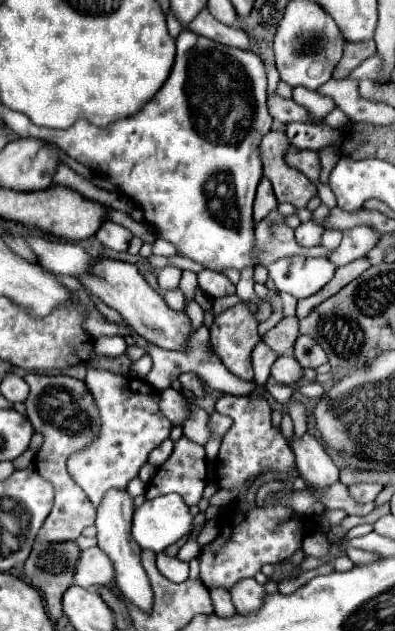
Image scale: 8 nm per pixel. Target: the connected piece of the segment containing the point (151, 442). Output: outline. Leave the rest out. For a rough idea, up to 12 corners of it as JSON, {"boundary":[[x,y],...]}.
{"boundary":[[88,365],[100,433],[68,459],[98,507],[172,423],[156,391]]}

